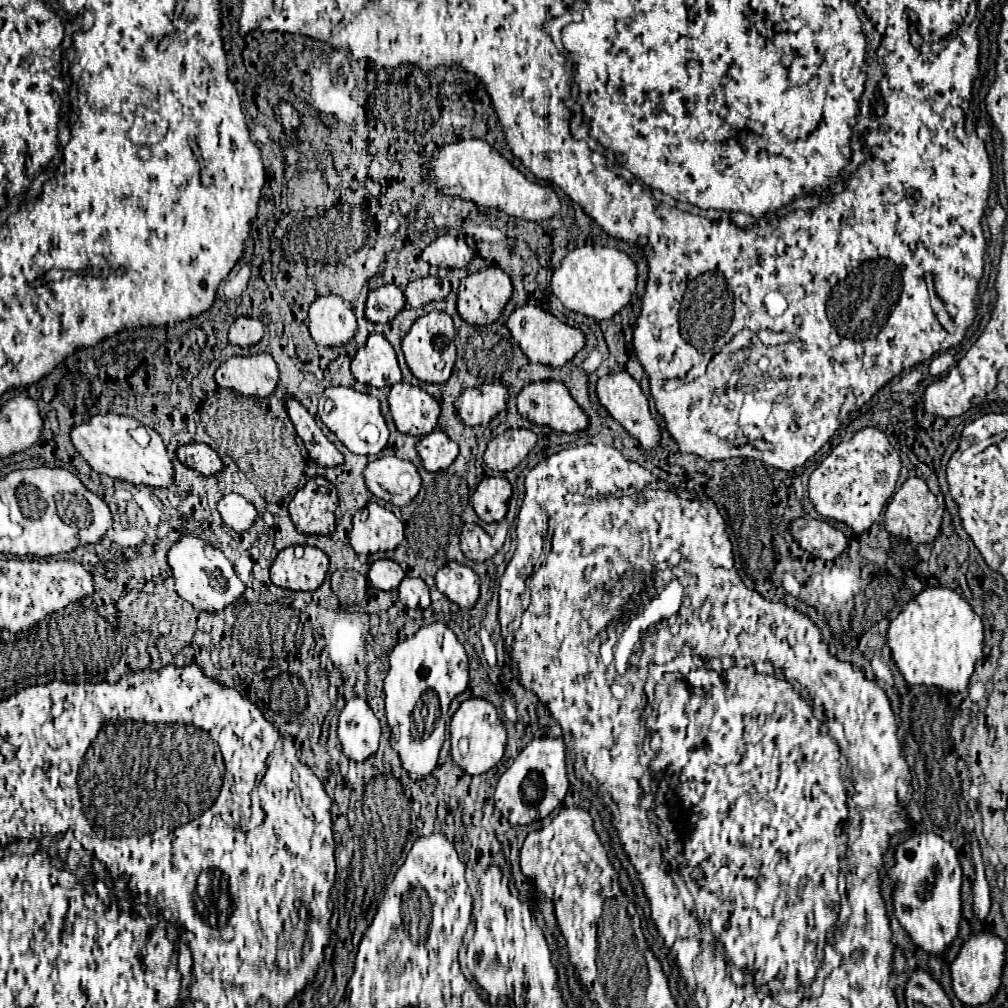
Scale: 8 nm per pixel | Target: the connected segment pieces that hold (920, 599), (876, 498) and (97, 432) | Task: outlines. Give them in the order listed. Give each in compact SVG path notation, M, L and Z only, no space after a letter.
M941 586L927 588L917 598L907 602L901 614L891 622L887 642L897 668L901 670L903 678L909 684L925 684L925 686L937 686L947 692L963 692L969 684L975 664L983 656L983 622L973 612L971 604L951 588L941 588Z
M875 427L863 428L851 440L833 448L813 470L807 484L809 500L823 518L845 522L855 532L863 532L879 518L883 506L894 494L901 464L899 453L883 432Z
M97 414L91 418L89 424L73 426L71 428L71 442L79 450L79 454L85 458L85 462L99 474L105 474L115 480L125 480L133 486L153 486L153 488L167 488L175 482L175 468L173 462L167 456L167 448L159 434L153 428L147 428L147 434L151 436L149 446L139 446L137 440L129 434L137 428L139 422L127 416L117 414Z

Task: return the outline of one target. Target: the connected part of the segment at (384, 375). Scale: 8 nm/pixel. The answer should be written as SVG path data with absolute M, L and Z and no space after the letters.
M381 334L369 336L367 344L353 358L351 372L359 384L375 388L391 388L403 378L393 346Z

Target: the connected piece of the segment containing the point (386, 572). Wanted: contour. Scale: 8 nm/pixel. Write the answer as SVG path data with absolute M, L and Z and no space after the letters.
M377 560L371 564L369 580L377 590L397 590L403 578L405 578L405 572L393 560Z

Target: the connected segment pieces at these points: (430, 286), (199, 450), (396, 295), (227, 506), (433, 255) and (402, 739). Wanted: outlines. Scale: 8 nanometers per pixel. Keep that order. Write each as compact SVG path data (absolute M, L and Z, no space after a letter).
M425 276L407 284L405 298L407 298L407 304L411 304L413 308L421 308L433 300L445 300L449 290L451 290L451 284L447 278Z
M197 442L185 444L177 450L177 458L181 464L201 472L203 476L219 474L225 468L221 458L217 456L217 452L207 444L197 444Z
M395 284L381 286L377 290L369 292L365 316L375 324L387 324L391 322L401 310L405 308L403 292Z
M227 494L219 500L217 510L223 522L235 532L245 532L257 520L257 510L251 502L247 502L241 494Z
M445 234L433 240L421 258L437 268L465 268L473 258L473 250L461 238Z
M435 622L421 628L415 636L399 642L389 654L389 664L391 668L383 680L383 690L387 724L391 728L391 746L399 754L401 766L409 778L423 780L437 766L449 704L467 688L467 654L457 636L443 622Z

